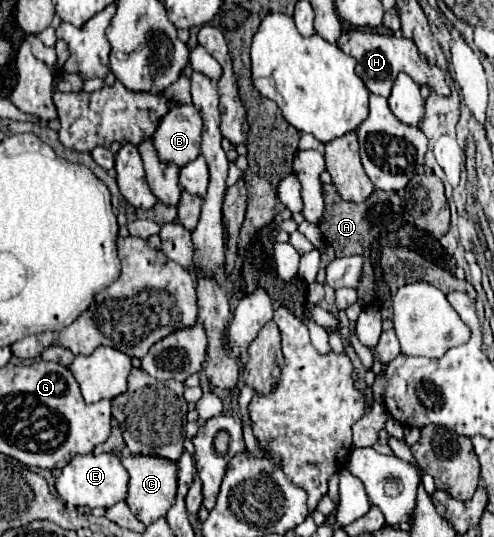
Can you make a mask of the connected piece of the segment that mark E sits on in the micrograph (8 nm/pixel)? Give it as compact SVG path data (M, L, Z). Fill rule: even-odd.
M86 454L74 456L56 478L56 490L60 498L74 506L90 506L90 508L112 508L114 504L126 500L128 496L128 472L122 466L120 454Z

